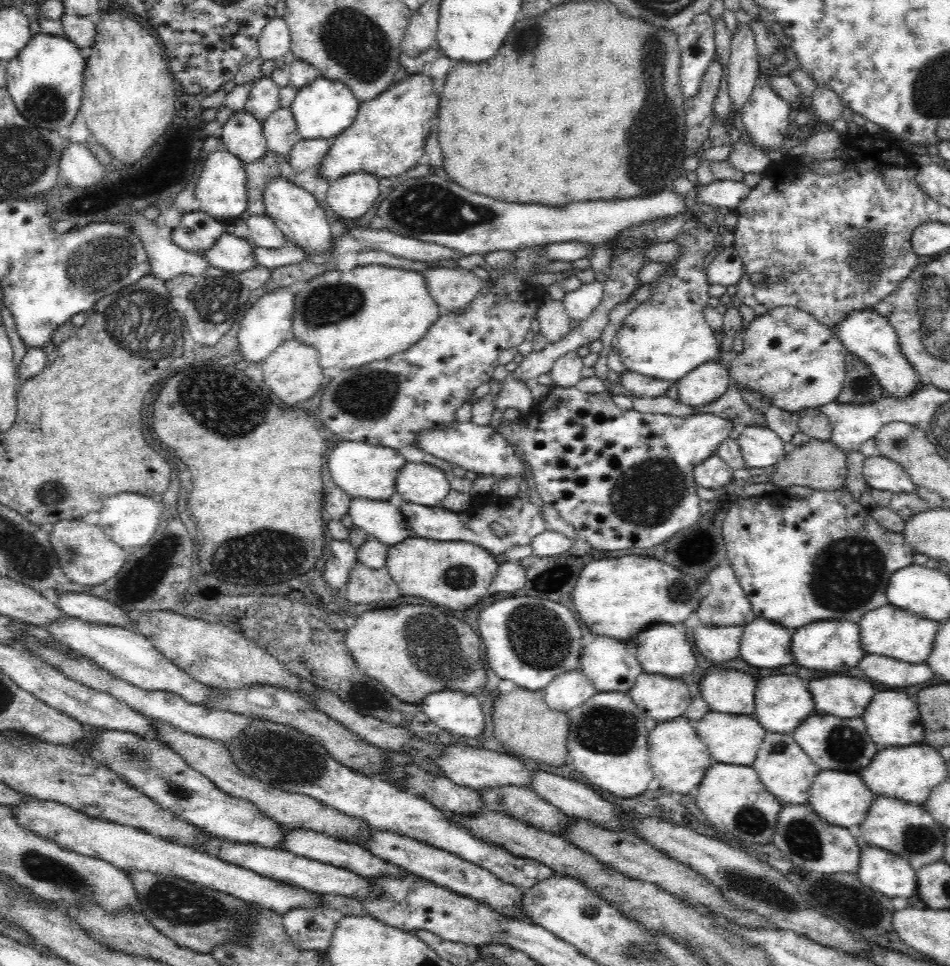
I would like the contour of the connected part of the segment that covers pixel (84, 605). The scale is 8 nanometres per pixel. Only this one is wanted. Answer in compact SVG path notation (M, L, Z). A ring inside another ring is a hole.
M56 592L56 607L64 615L78 618L94 625L118 626L128 631L133 628L134 622L126 612L107 600L94 598L90 594L78 592Z

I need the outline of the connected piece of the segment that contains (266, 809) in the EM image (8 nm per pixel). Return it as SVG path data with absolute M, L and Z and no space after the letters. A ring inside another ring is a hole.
M155 718L146 719L150 721L152 729L156 729L158 740L168 749L172 749L174 753L180 755L188 767L206 776L222 793L252 803L260 813L281 825L282 830L289 831L290 828L313 830L314 832L323 832L328 836L333 836L342 842L352 843L358 842L360 834L368 830L367 824L360 818L346 815L306 795L278 790L269 786L269 784L259 782L256 778L249 778L249 776L244 775L232 763L232 757L228 755L228 751L224 749L224 744L219 740L188 734L179 728L175 728L175 726L164 724L161 720L156 720Z

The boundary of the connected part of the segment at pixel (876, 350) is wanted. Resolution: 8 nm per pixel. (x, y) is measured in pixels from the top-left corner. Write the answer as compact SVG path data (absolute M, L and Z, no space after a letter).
M876 309L852 310L840 318L832 330L847 350L868 365L871 373L879 380L885 394L896 398L912 392L920 384L920 375L914 371L908 359L898 347L898 337L894 327Z

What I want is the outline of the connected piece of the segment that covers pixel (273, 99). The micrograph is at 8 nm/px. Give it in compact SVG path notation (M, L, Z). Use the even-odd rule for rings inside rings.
M262 77L254 81L244 102L244 112L263 121L273 110L280 107L278 90L279 86L271 78Z

